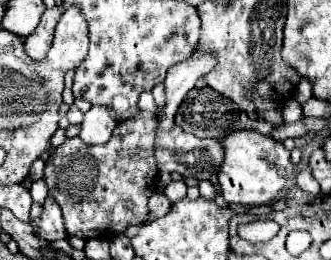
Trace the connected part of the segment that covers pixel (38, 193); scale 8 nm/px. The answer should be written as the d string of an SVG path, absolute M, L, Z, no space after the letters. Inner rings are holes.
M38 180L38 182L34 182L34 184L32 184L32 188L30 188L30 194L32 194L34 202L38 202L38 204L44 204L44 200L46 200L46 196L48 196L46 182L44 182L44 180Z

